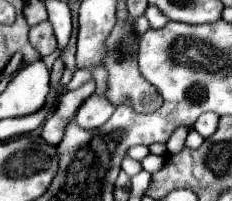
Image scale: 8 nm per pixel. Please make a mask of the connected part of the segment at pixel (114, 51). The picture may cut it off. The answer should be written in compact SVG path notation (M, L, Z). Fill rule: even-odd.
M127 16L127 20L117 20L117 24L113 26L111 34L105 40L105 60L103 60L103 64L105 64L105 70L109 74L105 96L113 104L127 102L137 112L153 112L163 104L163 100L161 100L159 92L151 84L147 84L147 80L143 80L143 76L139 74L139 68L137 68L139 36L137 36L133 24L135 24L133 16Z

